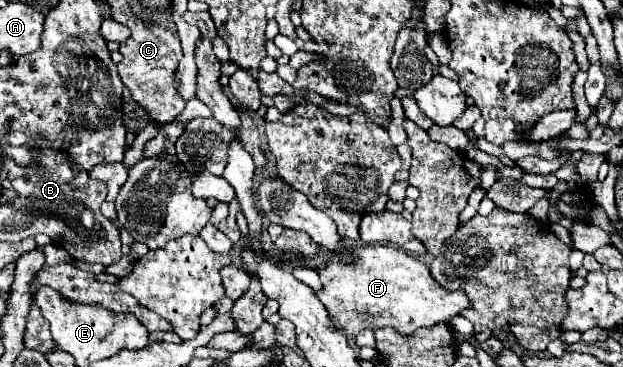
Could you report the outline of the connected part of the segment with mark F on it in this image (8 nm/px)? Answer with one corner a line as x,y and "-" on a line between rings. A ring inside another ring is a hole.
367,245
367,247
355,249
351,261
329,263
327,267
319,269
317,273
325,285
317,293
317,297
325,305
335,327
343,329
343,333
347,333
347,337
355,337
363,329
379,329
379,327
395,327
395,329
399,329
399,333
411,333
419,327
433,327
437,323
451,325
453,317
461,315
463,309
471,307
471,299
467,297
467,293
463,289
449,291
449,289
441,287
431,277
429,267
425,263
421,263
419,259
415,259
399,249
387,247
387,245

